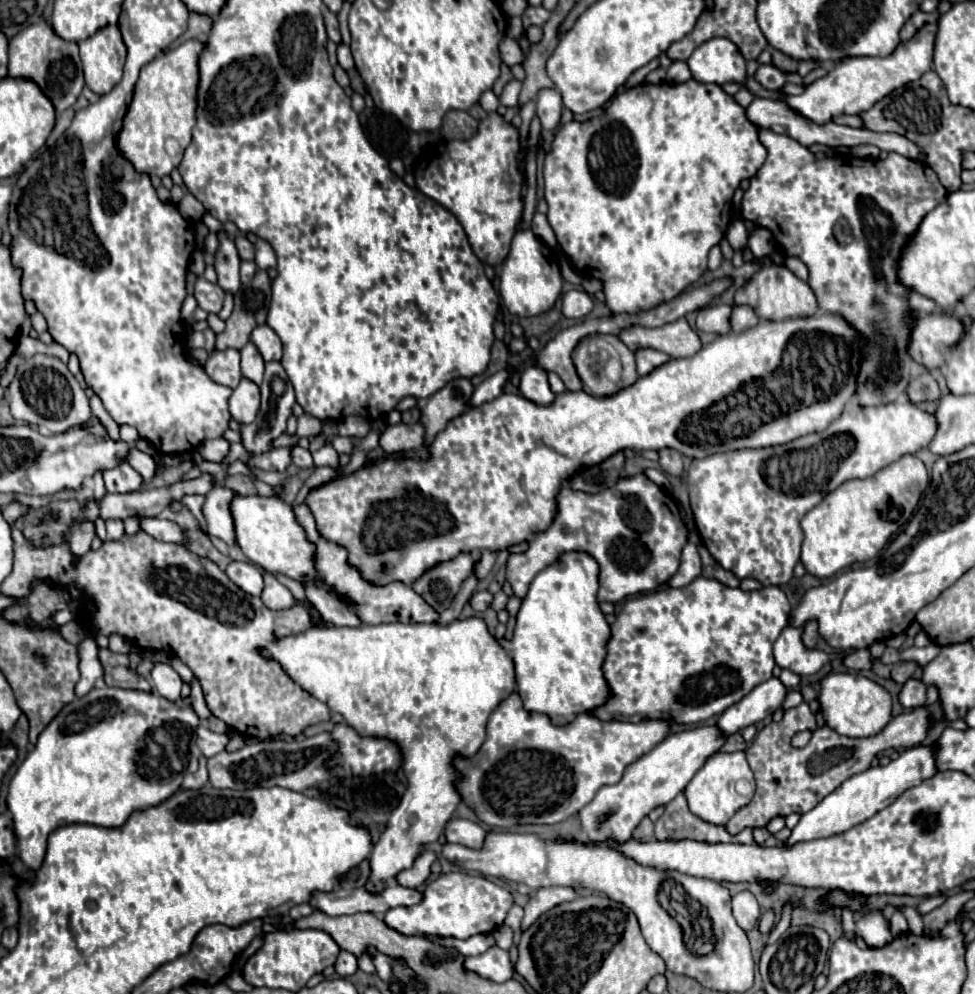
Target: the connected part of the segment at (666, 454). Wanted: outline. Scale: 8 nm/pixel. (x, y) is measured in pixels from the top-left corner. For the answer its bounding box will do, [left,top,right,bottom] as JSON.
[659,449,683,475]

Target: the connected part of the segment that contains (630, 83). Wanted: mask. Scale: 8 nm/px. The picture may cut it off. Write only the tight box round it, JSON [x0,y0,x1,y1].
[625,58,660,88]

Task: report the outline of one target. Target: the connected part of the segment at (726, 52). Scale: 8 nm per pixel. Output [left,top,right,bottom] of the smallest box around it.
[687,37,745,85]

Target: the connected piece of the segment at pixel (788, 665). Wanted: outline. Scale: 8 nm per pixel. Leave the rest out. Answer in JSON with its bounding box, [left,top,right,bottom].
[773,627,837,675]

